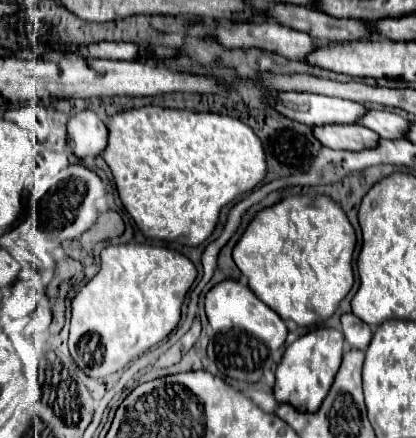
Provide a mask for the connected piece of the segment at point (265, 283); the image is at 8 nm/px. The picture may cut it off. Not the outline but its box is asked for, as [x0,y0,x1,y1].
[233,196,357,326]

